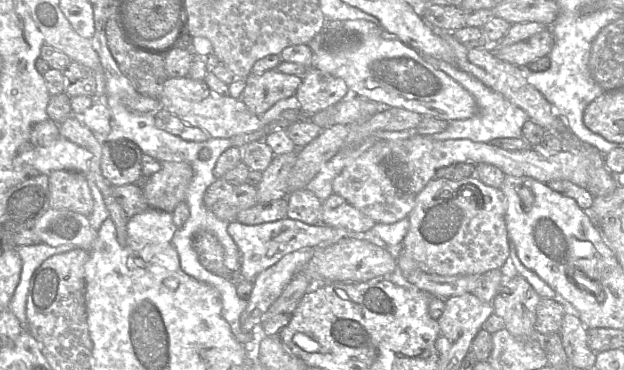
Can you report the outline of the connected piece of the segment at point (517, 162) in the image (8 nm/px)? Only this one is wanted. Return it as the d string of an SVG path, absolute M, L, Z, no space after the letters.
M414 132L407 139L395 141L377 140L374 145L344 167L334 178L332 182L333 194L343 197L349 204L372 218L376 223L395 223L409 216L415 205L417 195L429 181L436 178L435 174L439 168L458 162L469 162L475 165L480 163L492 164L498 167L505 175L515 177L528 176L543 183L548 183L552 180L567 180L582 188L586 188L588 183L588 160L570 150L564 149L555 154L546 154L538 147L509 151L490 143L474 142L469 139L434 140Z

